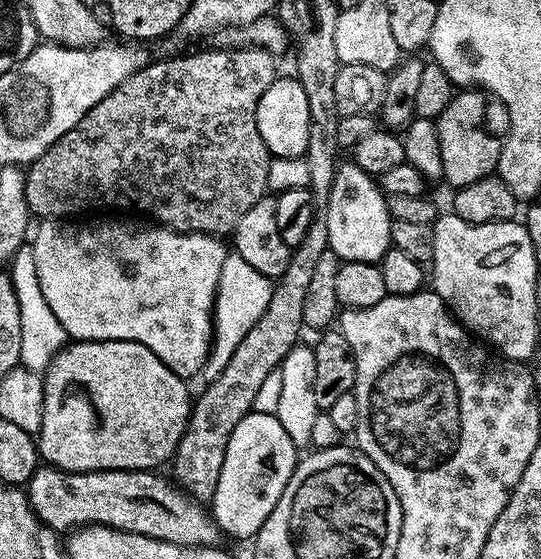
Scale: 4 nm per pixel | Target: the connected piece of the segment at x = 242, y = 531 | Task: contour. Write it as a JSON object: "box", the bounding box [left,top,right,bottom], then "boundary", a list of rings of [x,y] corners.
{"box":[210,413,298,538],"boundary":[[[247,413],[234,427],[234,435],[226,447],[226,460],[222,462],[222,475],[218,475],[218,487],[210,502],[210,516],[221,534],[229,533],[232,537],[255,538],[256,533],[270,519],[270,511],[278,507],[278,499],[282,499],[282,491],[286,491],[286,483],[290,483],[290,475],[296,470],[298,450],[296,444],[286,435],[286,427],[277,419],[275,413]]]}

